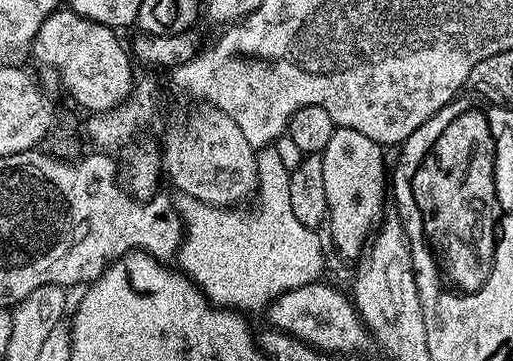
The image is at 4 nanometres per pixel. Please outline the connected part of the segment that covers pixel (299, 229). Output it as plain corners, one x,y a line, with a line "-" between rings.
275,148
259,149
257,155
258,207
251,214
245,214
242,208
209,206
187,194
176,198
184,231
177,265
209,302
235,312
269,307
284,292
304,288
304,284
323,277
319,231
300,224
292,213
288,197
291,170
284,168

